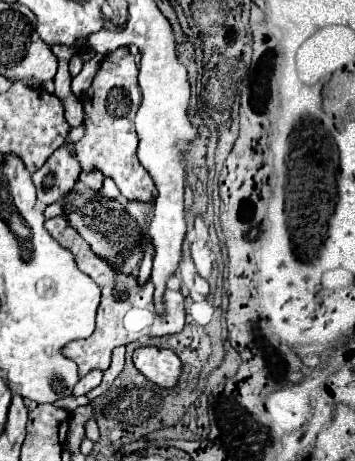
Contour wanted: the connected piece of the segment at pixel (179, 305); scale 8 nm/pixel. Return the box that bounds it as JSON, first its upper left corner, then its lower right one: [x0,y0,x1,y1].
[46,214,184,376]

